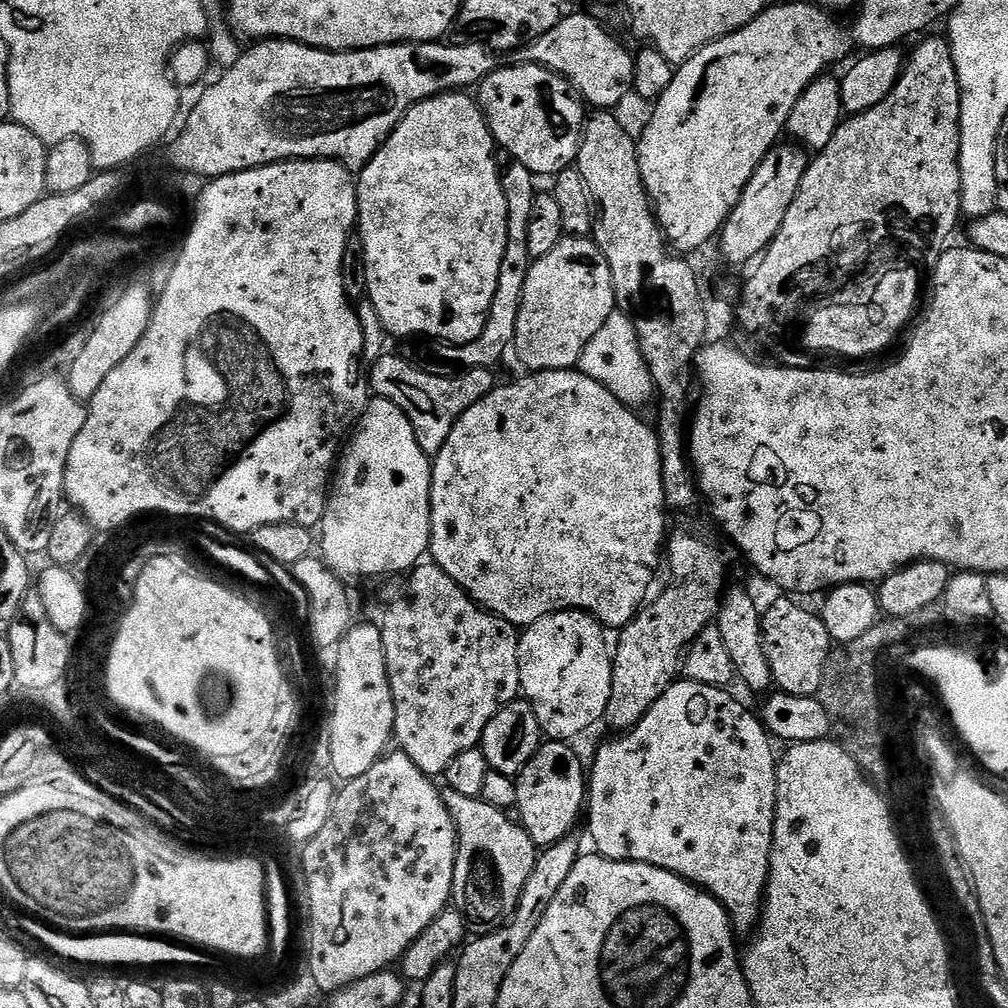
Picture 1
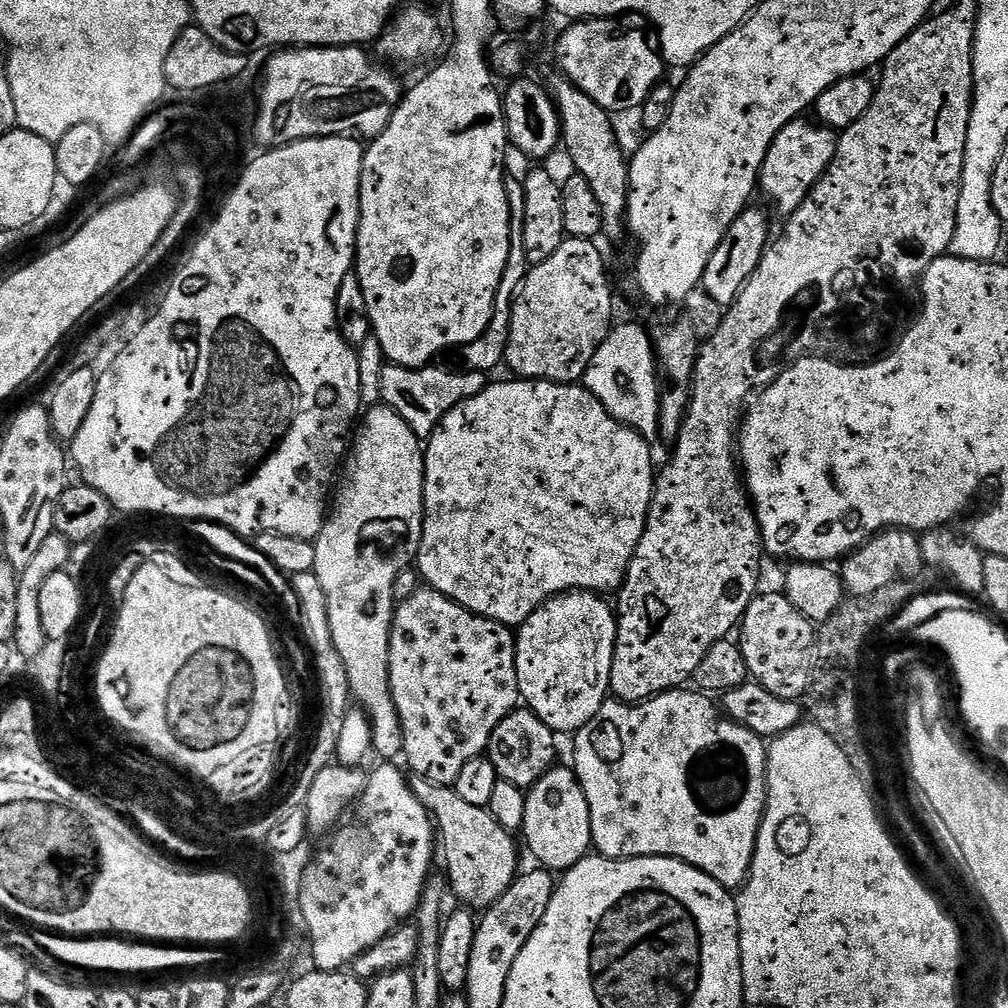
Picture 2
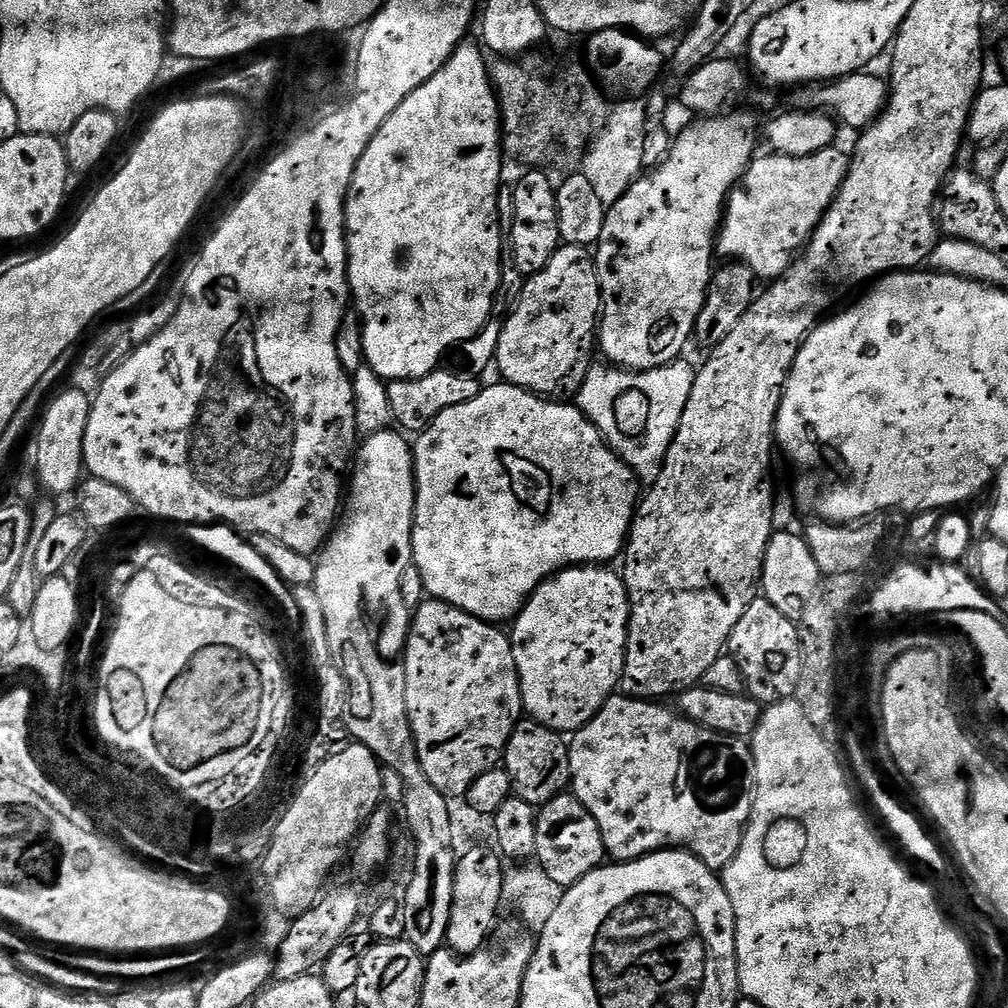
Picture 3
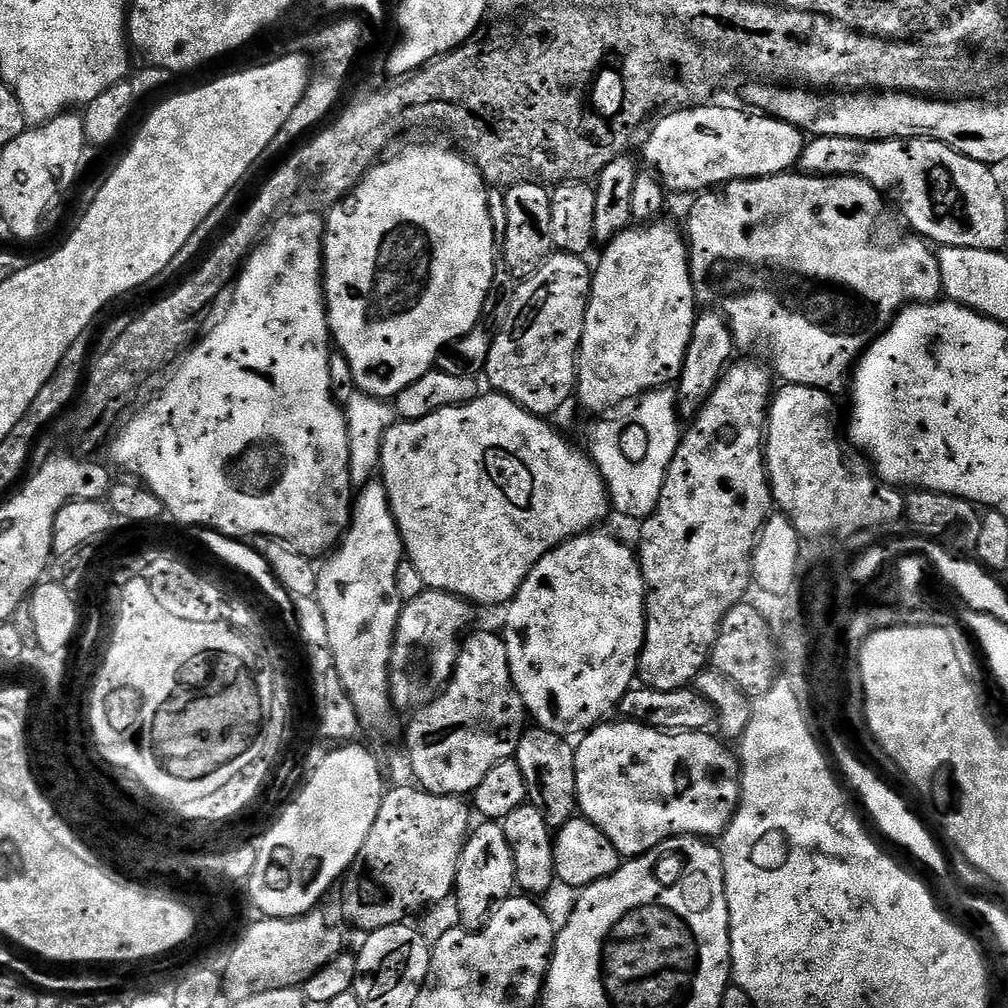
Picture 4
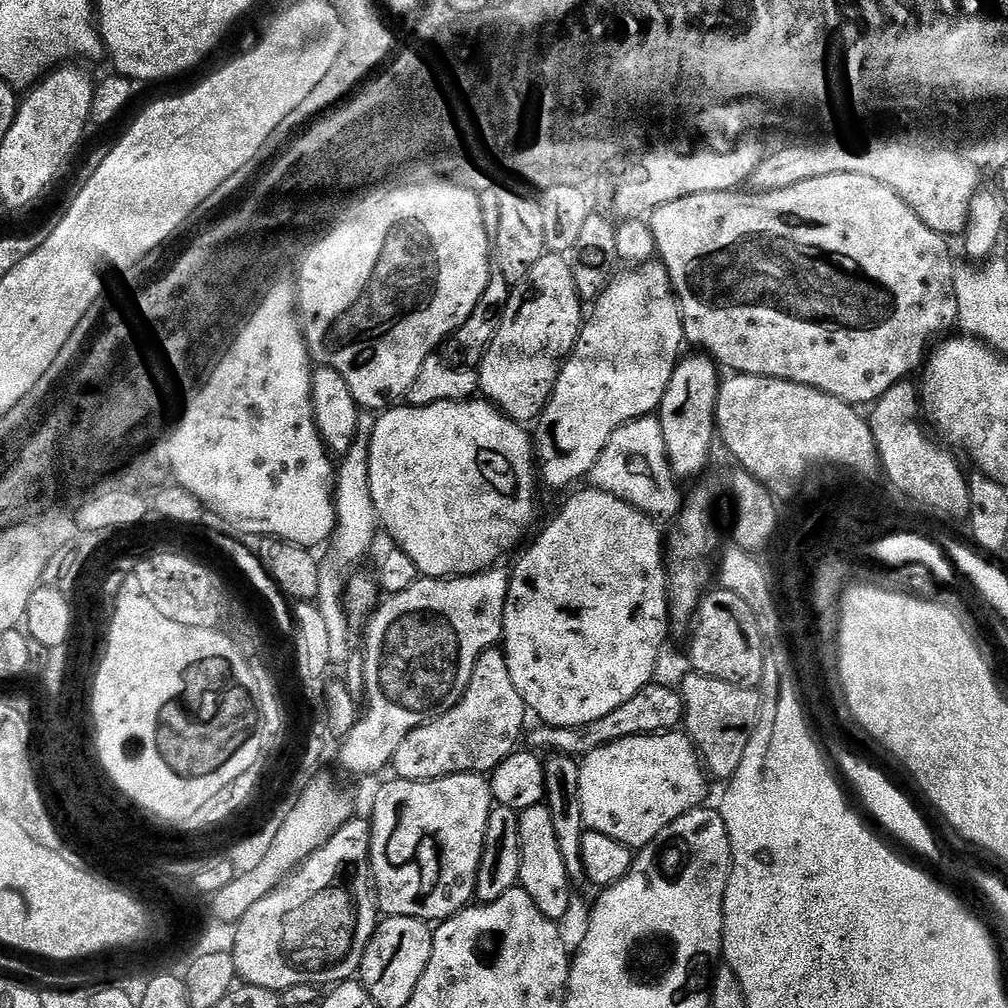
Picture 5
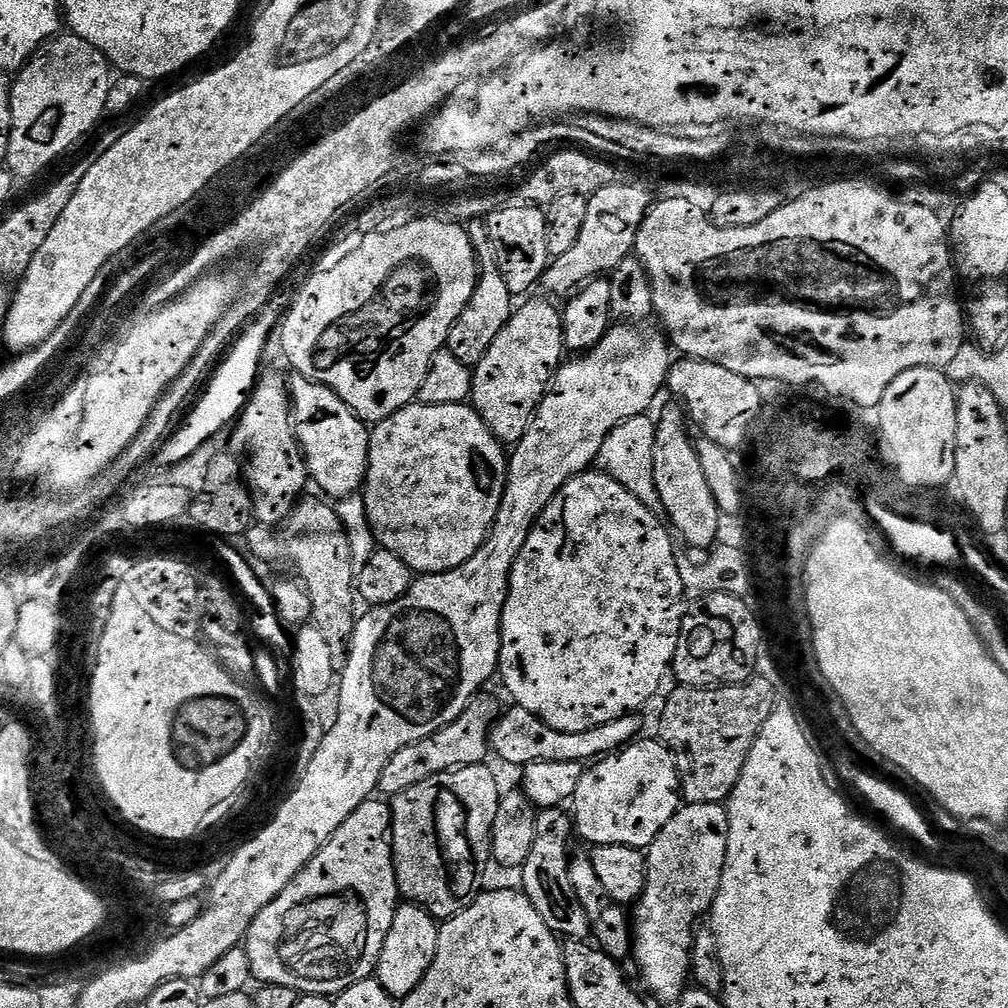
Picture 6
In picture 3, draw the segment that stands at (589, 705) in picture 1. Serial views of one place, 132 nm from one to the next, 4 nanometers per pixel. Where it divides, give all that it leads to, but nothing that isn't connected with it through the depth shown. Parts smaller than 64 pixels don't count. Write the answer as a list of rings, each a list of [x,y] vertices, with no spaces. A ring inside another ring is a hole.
[[[577,566],[566,568],[550,576],[532,591],[532,597],[524,603],[516,619],[510,624],[510,639],[514,650],[514,662],[520,679],[520,693],[524,699],[525,713],[542,726],[554,729],[561,734],[574,734],[582,726],[586,726],[598,714],[598,710],[606,703],[609,696],[617,691],[620,675],[624,672],[624,651],[628,641],[628,591],[624,585],[623,575],[619,571],[611,572],[608,566]]]

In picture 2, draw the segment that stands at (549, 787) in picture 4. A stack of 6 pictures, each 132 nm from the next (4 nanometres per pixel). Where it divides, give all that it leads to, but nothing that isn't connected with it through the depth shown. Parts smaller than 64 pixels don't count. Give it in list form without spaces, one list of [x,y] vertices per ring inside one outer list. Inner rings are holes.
[[[517,707],[494,730],[494,734],[488,743],[487,757],[490,762],[494,762],[494,770],[500,779],[506,782],[514,782],[514,786],[525,790],[533,788],[557,763],[556,760],[556,740],[557,733],[552,731],[542,718],[538,718],[534,713],[529,712],[527,707]]]

